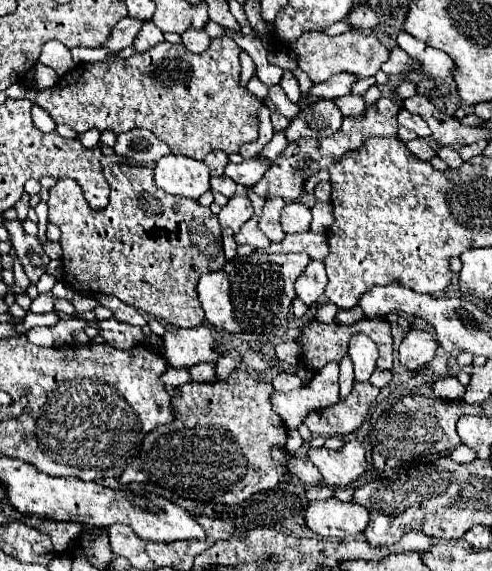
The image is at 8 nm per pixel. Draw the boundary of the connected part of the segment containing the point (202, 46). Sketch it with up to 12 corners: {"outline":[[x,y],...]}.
{"outline":[[200,29],[182,33],[182,45],[190,53],[210,47],[210,37]]}

